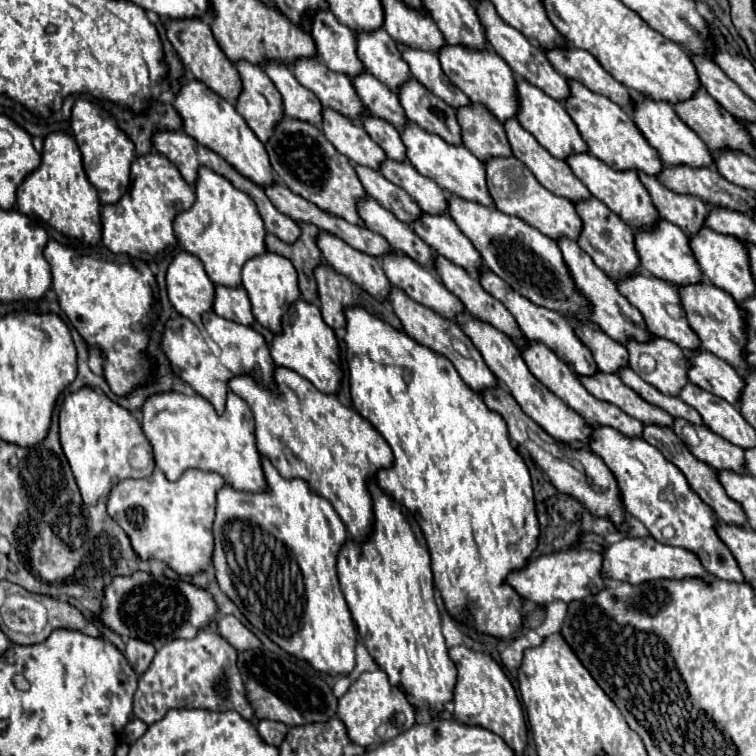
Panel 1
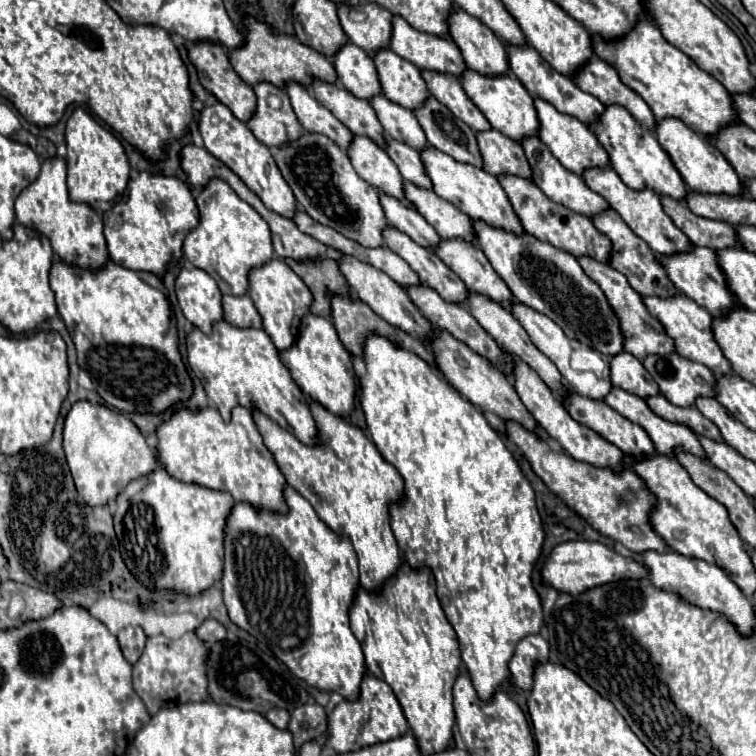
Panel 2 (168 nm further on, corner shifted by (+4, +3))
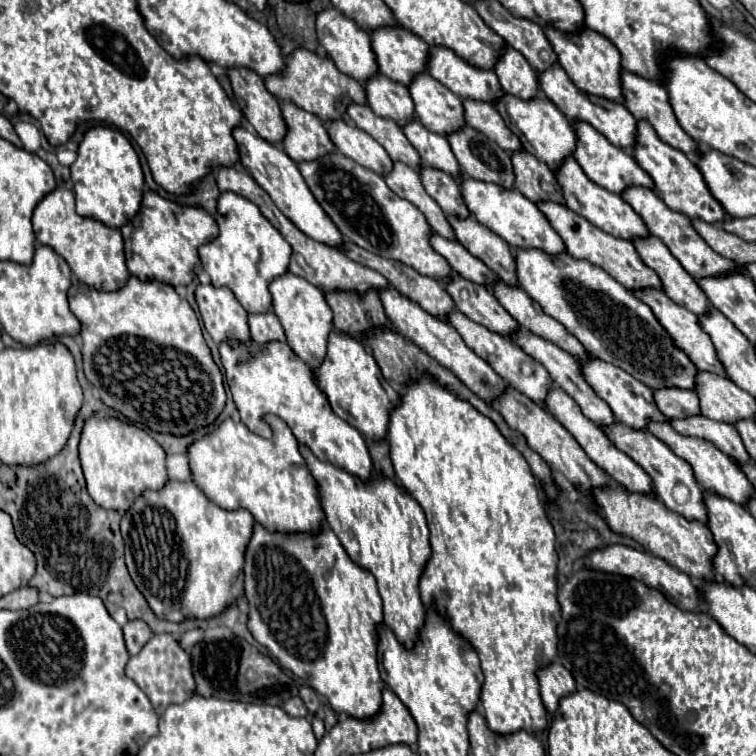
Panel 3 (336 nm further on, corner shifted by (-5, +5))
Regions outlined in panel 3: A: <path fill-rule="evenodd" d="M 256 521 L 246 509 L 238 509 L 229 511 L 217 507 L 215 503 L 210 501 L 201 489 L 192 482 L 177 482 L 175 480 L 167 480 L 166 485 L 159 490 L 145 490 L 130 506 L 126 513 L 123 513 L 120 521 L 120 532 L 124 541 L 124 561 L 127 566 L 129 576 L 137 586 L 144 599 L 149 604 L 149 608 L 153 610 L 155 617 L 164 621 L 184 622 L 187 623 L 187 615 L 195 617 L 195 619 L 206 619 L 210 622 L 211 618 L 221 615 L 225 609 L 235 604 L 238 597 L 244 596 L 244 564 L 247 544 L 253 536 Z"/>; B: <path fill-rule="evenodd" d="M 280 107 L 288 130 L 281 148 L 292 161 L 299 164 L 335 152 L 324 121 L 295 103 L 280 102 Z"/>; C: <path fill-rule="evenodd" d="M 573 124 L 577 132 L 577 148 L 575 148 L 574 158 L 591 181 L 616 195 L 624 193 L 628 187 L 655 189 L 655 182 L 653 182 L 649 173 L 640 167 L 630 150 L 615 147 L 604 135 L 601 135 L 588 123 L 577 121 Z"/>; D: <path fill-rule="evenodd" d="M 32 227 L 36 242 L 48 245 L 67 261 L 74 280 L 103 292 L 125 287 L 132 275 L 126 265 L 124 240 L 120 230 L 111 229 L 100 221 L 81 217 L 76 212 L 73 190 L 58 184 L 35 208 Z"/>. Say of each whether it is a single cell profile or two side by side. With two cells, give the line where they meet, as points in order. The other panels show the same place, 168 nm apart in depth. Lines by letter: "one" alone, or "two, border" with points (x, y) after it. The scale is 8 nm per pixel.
A: one
B: one
C: one
D: one

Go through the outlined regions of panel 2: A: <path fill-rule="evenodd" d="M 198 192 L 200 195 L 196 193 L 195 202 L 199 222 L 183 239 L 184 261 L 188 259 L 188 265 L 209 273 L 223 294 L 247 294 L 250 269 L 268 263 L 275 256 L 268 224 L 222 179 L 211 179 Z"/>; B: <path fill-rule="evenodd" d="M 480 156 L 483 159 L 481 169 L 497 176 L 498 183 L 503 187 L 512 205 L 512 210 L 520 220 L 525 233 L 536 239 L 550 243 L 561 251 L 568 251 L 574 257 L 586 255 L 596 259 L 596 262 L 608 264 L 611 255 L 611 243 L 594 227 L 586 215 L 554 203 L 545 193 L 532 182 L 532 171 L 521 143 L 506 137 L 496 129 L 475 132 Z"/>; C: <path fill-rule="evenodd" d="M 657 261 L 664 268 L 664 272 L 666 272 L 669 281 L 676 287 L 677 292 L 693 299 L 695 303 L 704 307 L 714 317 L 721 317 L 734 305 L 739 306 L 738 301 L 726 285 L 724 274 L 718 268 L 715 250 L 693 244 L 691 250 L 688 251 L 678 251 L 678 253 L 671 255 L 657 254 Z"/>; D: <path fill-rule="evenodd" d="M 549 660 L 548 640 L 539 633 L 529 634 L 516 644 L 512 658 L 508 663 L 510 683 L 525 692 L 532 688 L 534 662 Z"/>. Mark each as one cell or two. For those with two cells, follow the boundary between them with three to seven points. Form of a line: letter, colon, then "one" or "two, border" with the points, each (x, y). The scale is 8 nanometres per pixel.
A: one
B: two, border (496, 175), (498, 173), (509, 173), (530, 179)
C: one
D: one

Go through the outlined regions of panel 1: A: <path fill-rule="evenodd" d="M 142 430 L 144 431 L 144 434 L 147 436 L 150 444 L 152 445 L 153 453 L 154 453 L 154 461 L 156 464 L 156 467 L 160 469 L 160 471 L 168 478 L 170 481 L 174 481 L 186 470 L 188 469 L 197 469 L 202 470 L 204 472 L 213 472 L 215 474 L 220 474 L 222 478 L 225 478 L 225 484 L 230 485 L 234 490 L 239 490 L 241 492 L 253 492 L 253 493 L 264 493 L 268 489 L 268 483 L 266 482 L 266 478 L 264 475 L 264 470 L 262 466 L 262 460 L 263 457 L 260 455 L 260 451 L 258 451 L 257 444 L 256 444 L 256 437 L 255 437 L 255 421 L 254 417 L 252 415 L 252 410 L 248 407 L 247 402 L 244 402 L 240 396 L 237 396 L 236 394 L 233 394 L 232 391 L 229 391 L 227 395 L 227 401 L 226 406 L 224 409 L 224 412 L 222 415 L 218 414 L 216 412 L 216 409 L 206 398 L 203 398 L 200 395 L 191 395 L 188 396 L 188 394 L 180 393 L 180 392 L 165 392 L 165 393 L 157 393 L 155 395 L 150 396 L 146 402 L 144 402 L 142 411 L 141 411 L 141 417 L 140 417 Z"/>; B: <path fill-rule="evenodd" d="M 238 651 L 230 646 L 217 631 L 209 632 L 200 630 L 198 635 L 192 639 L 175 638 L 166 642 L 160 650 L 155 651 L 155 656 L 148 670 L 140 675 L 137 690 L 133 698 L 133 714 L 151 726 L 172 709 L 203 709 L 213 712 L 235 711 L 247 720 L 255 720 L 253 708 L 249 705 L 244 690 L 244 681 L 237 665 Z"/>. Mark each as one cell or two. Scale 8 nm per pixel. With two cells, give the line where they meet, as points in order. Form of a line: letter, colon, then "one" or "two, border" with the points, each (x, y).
A: one
B: one

